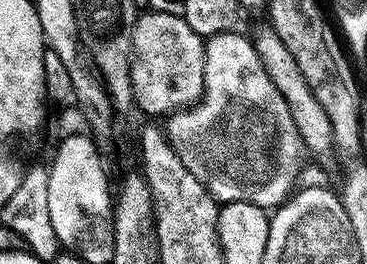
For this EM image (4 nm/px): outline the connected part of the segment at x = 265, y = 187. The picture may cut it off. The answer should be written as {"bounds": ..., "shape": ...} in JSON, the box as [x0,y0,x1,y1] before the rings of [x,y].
{"bounds":[167,31,307,211],"shape":[[[230,31],[227,33],[220,33],[215,37],[208,38],[205,41],[206,53],[206,71],[205,71],[205,92],[204,97],[199,103],[199,109],[203,112],[209,113],[213,109],[213,113],[217,118],[214,121],[200,121],[197,117],[189,117],[186,121],[180,121],[180,116],[173,115],[168,118],[167,132],[170,141],[176,147],[177,154],[183,159],[183,167],[187,167],[187,171],[191,171],[191,175],[195,175],[195,179],[199,179],[199,183],[205,185],[205,189],[212,197],[217,198],[218,202],[224,203],[226,201],[254,201],[259,208],[269,211],[274,207],[281,206],[289,200],[291,194],[294,192],[295,186],[293,184],[297,181],[297,176],[301,173],[301,160],[307,157],[307,150],[301,143],[301,136],[295,127],[295,119],[291,117],[289,104],[285,101],[283,95],[275,87],[275,83],[271,81],[271,75],[267,75],[267,71],[263,67],[263,63],[257,54],[256,44],[252,40],[249,41],[241,34],[241,31]]]}

